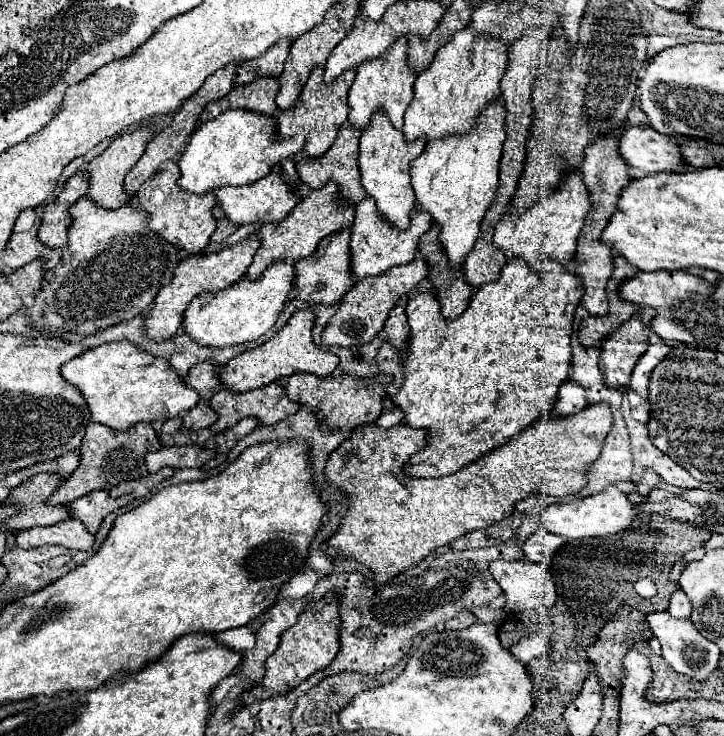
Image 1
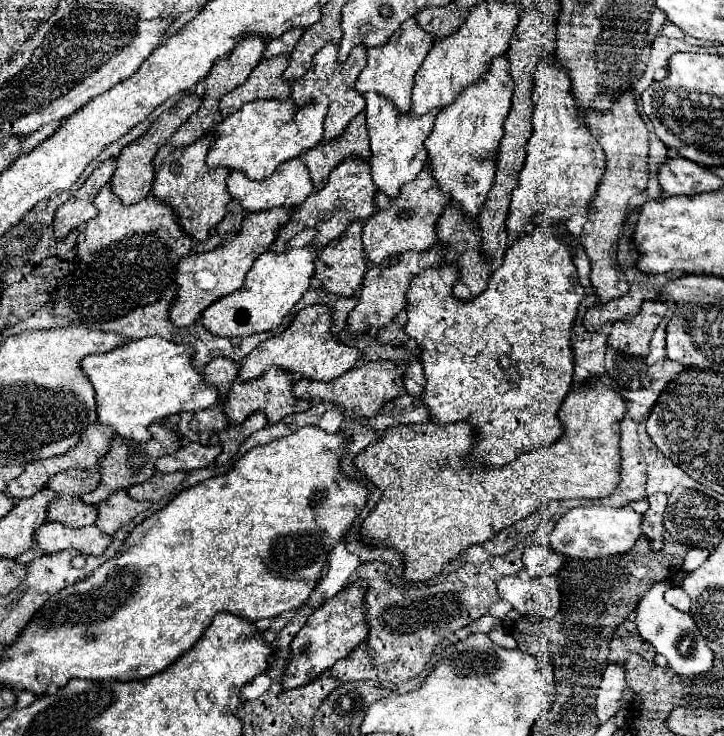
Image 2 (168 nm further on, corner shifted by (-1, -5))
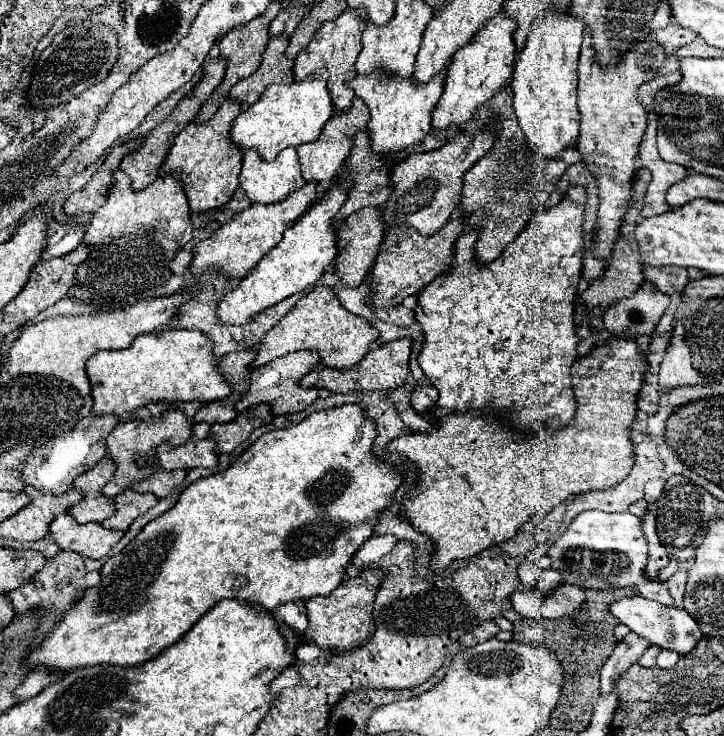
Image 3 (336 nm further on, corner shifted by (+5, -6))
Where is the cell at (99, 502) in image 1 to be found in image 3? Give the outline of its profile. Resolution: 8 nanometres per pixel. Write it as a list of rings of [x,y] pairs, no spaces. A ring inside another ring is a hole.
[[[127,489],[125,493],[115,497],[117,503],[117,511],[115,515],[111,515],[109,519],[103,521],[105,529],[119,529],[119,531],[127,531],[129,525],[141,517],[143,513],[147,513],[159,499],[151,493],[135,493],[131,489]]]

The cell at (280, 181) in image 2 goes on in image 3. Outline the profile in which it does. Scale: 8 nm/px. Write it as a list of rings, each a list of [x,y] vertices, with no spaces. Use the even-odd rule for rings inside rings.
[[[287,147],[283,149],[275,161],[263,161],[259,157],[259,153],[255,153],[255,149],[249,149],[243,157],[243,167],[241,167],[241,189],[247,193],[247,197],[253,203],[277,203],[283,201],[289,193],[301,189],[305,185],[305,179],[301,177],[299,171],[299,161],[297,161],[297,153],[295,147]]]

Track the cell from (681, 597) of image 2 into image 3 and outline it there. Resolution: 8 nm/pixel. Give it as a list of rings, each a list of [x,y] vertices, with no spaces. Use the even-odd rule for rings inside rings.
[[[583,511],[579,513],[567,531],[549,547],[551,569],[563,575],[565,583],[577,585],[581,589],[623,589],[635,587],[637,595],[645,599],[671,605],[671,595],[667,587],[651,583],[645,579],[647,565],[647,541],[641,529],[641,519],[625,513],[605,513],[605,511]]]

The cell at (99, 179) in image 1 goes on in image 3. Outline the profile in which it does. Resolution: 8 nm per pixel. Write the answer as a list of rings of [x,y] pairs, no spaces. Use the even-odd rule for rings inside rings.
[[[223,57],[209,59],[209,61],[205,63],[203,73],[205,73],[205,75],[203,75],[203,79],[199,81],[199,85],[197,85],[187,97],[183,97],[183,99],[179,101],[179,105],[171,111],[171,115],[169,115],[165,121],[161,121],[161,123],[145,137],[143,147],[139,147],[135,153],[129,153],[129,155],[123,159],[121,169],[131,177],[131,187],[133,187],[133,189],[139,191],[139,189],[151,185],[151,183],[159,177],[159,169],[161,169],[161,165],[163,165],[163,161],[165,161],[165,157],[167,157],[167,153],[169,153],[169,149],[171,149],[171,145],[173,145],[173,139],[177,137],[177,133],[181,133],[181,129],[183,129],[187,123],[191,123],[191,121],[197,117],[197,113],[199,113],[201,105],[205,103],[205,99],[209,99],[209,95],[215,91],[215,87],[223,81],[223,75],[225,75],[225,59],[223,59]]]

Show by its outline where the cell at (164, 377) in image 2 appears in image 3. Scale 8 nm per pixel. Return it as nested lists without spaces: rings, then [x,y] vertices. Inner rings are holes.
[[[161,329],[139,335],[129,349],[97,351],[87,361],[87,375],[93,393],[93,411],[97,415],[113,413],[121,421],[133,411],[157,401],[217,401],[231,395],[231,385],[221,375],[213,357],[213,341],[193,329]]]

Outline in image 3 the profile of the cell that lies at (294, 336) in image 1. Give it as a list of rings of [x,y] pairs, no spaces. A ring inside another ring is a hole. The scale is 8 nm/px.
[[[315,287],[303,295],[295,307],[261,339],[261,349],[251,363],[253,369],[271,363],[273,359],[291,351],[311,349],[321,355],[321,363],[333,369],[347,369],[357,365],[369,351],[369,345],[379,337],[379,331],[359,315],[347,311],[331,287]]]

